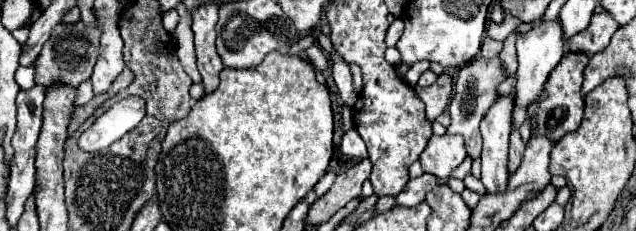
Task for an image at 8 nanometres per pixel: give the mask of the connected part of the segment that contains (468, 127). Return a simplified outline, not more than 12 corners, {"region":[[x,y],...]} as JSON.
{"region":[[498,58],[458,72],[448,104],[448,134],[482,150],[480,120],[498,98],[504,70]]}

